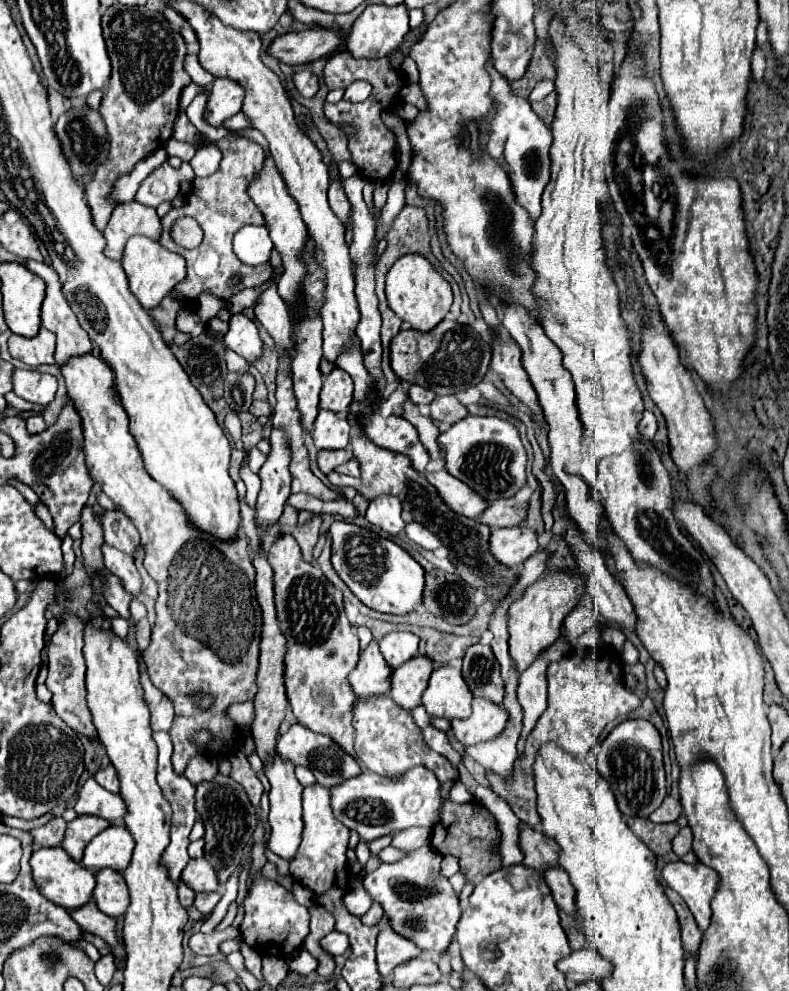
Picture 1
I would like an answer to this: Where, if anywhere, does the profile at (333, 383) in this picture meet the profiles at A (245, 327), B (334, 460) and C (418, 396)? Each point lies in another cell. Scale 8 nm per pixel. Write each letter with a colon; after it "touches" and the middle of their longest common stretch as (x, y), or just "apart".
A: apart
B: apart
C: apart

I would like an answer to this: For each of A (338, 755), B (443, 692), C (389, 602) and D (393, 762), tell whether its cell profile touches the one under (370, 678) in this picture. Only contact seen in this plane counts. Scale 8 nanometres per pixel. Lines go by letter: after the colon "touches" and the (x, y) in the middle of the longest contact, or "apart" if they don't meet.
A: apart
B: apart
C: apart
D: touches (372, 696)

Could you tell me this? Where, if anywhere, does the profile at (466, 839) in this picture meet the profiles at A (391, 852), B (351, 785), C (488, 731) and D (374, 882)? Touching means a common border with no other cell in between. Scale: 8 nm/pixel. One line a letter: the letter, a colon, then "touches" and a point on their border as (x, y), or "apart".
A: apart
B: touches (440, 812)
C: apart
D: touches (436, 849)

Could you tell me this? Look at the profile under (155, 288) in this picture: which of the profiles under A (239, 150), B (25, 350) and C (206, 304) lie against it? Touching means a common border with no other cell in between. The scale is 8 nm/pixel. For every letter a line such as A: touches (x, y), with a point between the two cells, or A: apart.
A: touches (180, 280)
B: apart
C: apart

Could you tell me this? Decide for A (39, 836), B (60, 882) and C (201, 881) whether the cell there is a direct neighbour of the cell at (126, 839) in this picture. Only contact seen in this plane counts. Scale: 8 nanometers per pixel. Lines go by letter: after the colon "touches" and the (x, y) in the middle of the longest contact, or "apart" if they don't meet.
A: apart
B: touches (87, 867)
C: apart

